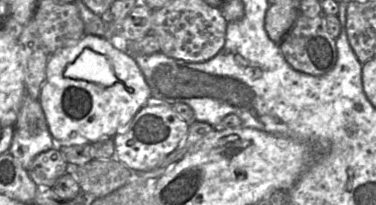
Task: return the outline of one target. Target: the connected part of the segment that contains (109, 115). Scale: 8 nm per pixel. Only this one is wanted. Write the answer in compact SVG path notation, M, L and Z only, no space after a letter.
M85 34L76 43L50 55L46 65L46 78L38 100L54 139L66 141L83 137L89 143L93 143L114 137L126 128L150 97L150 88L132 55L117 49L103 37Z

